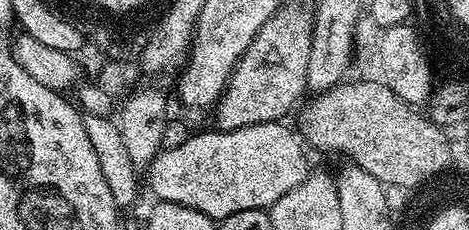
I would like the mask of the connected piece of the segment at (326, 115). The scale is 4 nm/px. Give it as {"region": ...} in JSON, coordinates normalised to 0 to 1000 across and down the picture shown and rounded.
{"region":[[[763,348],[757,365],[731,357],[672,413],[663,452],[642,457],[644,491],[642,470],[633,491],[633,504],[638,500],[633,570],[661,643],[663,635],[680,643],[687,661],[740,661],[761,726],[793,757],[793,774],[802,774],[814,800],[821,783],[853,800],[891,796],[900,770],[917,765],[917,752],[932,748],[934,730],[945,730],[942,704],[951,696],[951,626],[942,626],[942,591],[934,591],[934,574],[925,574],[925,557],[908,539],[915,500],[902,496],[885,457],[864,452],[834,391],[829,365],[806,348]]]}

